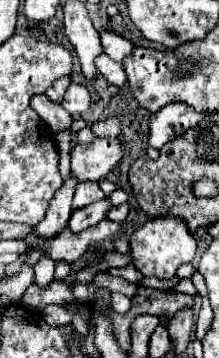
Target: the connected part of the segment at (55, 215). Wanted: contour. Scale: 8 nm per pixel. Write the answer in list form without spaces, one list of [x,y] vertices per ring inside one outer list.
[[[69,175],[63,181],[61,189],[55,193],[55,197],[53,197],[49,209],[47,209],[45,219],[39,225],[35,225],[35,229],[33,229],[33,233],[37,233],[37,237],[41,237],[41,241],[47,241],[49,237],[61,233],[61,229],[67,227],[69,217],[73,213],[71,201],[73,201],[73,193],[75,193],[77,185],[79,185],[77,177]]]

